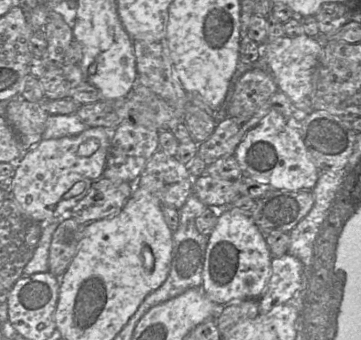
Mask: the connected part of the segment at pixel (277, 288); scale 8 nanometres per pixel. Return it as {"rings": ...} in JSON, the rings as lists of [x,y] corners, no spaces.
{"rings":[[[286,253],[272,257],[271,276],[264,294],[259,298],[259,313],[290,302],[298,290],[304,267],[295,256]]]}

